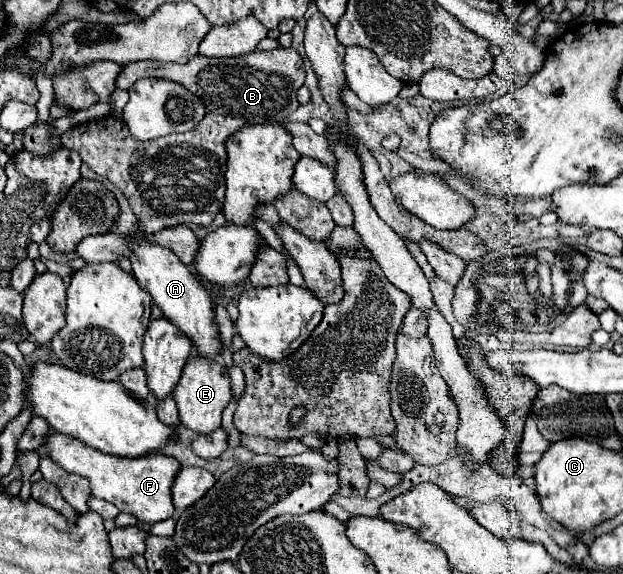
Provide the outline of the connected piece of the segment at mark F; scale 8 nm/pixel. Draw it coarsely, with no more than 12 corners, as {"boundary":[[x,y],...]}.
{"boundary":[[48,436],[48,456],[96,498],[156,524],[174,516],[180,470],[160,452],[114,458]]}

